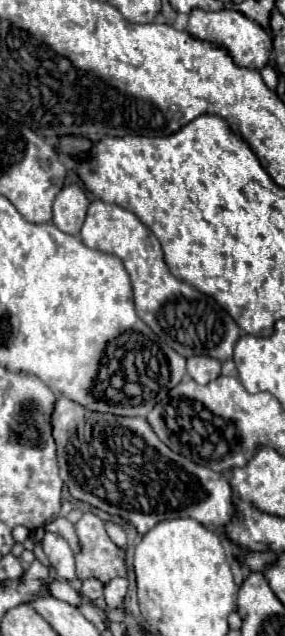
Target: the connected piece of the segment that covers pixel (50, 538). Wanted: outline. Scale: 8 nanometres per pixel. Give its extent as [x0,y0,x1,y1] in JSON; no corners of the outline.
[43,532,75,578]

